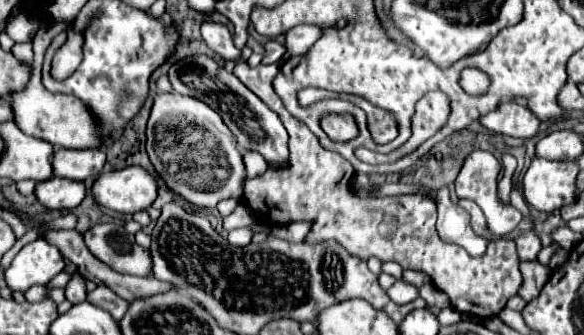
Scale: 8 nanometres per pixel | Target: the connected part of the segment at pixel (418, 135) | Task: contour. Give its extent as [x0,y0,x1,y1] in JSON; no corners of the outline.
[356,92,450,164]

